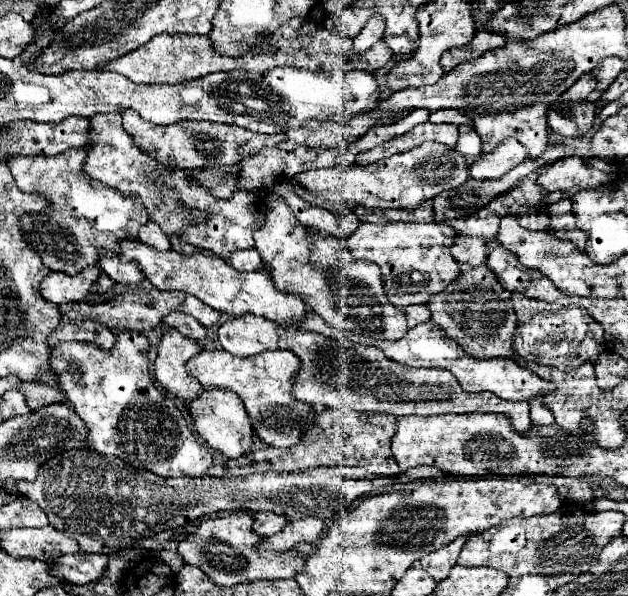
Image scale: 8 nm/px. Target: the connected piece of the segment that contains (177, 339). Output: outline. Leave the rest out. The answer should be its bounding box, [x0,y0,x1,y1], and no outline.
[153,329,203,405]

